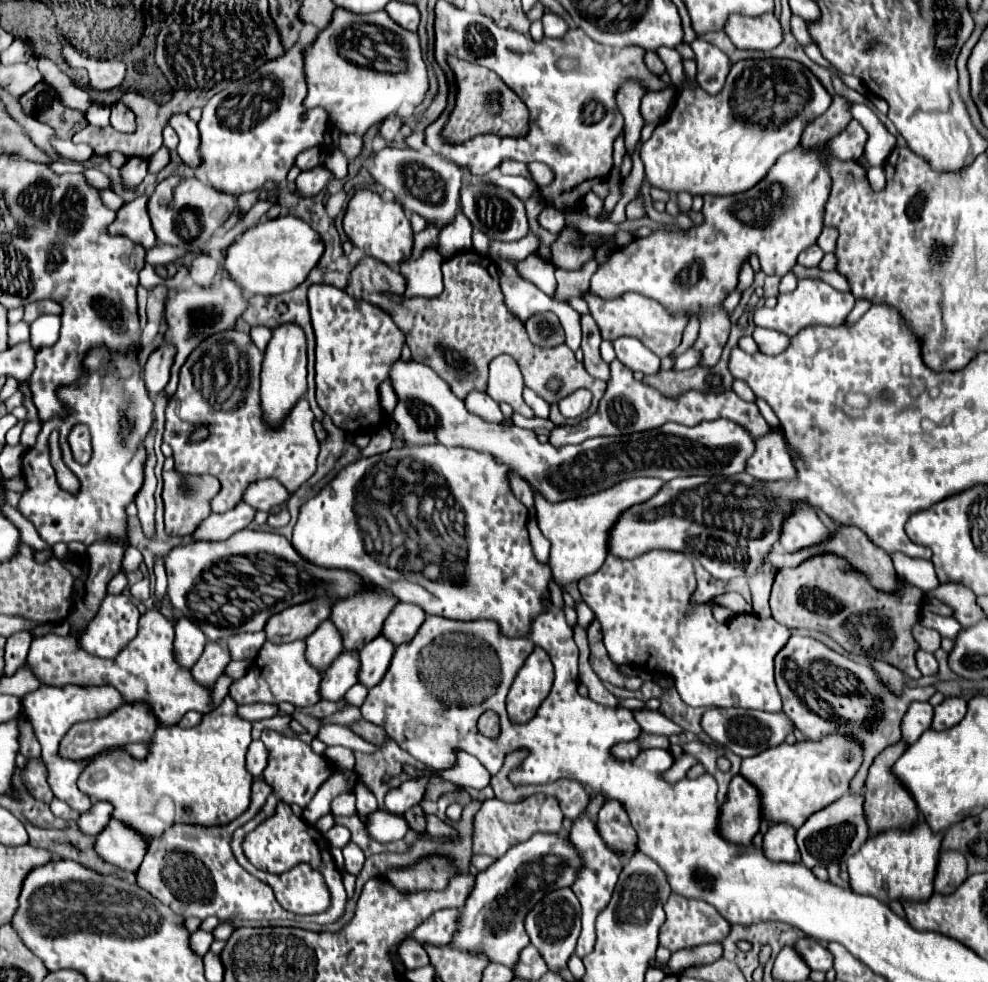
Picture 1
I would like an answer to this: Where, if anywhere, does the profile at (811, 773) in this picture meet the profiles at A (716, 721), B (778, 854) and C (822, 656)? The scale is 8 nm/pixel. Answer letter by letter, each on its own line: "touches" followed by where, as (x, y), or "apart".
A: touches (763, 750)
B: touches (784, 823)
C: touches (846, 738)

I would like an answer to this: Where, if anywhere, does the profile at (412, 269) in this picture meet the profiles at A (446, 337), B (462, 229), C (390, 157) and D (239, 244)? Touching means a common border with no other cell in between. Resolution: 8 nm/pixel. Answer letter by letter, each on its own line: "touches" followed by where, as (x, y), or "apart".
A: touches (442, 289)
B: touches (440, 251)
C: touches (422, 253)
D: apart

